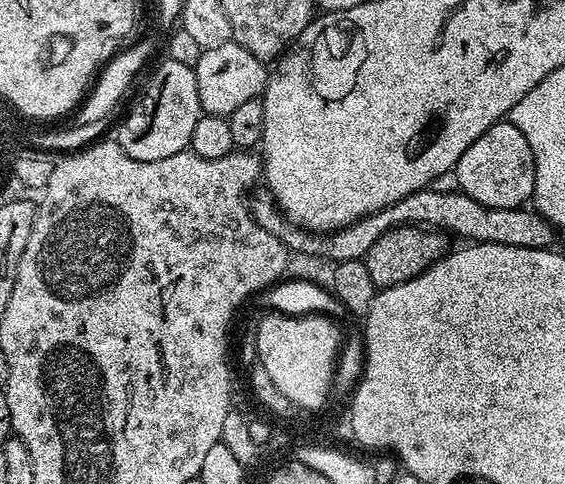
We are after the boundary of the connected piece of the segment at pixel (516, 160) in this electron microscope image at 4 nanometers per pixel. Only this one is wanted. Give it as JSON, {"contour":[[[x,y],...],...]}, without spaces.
{"contour":[[[502,120],[487,128],[487,132],[459,156],[455,169],[459,176],[459,190],[486,209],[524,207],[533,197],[535,156],[531,144],[527,144],[527,136],[523,136],[511,121]]]}

